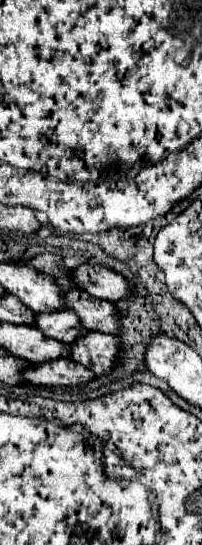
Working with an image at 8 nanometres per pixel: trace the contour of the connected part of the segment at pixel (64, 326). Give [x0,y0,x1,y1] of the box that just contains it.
[36,311,86,345]

